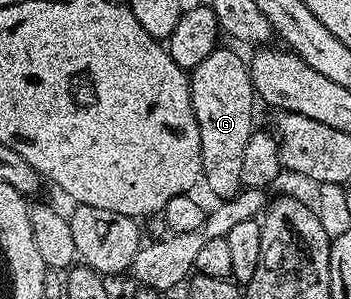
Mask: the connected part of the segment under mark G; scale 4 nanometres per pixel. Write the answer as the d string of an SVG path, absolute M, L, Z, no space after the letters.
M230 48L214 49L200 66L189 73L190 101L200 130L200 176L204 188L219 201L231 200L242 191L241 171L244 165L244 150L256 131L254 104L256 97L250 81L250 69L245 59L241 60Z

